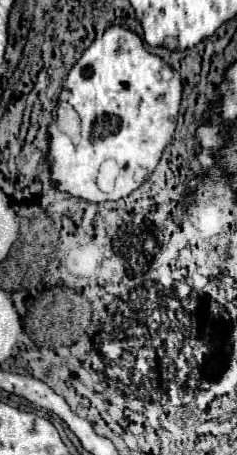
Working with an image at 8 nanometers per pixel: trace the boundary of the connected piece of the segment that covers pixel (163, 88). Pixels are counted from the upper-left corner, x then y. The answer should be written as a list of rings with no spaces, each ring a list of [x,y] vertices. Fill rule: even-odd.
[[[117,25],[109,27],[73,65],[59,97],[79,113],[79,137],[73,139],[55,123],[49,127],[51,151],[47,159],[53,165],[51,179],[59,183],[59,191],[91,203],[117,201],[135,191],[153,173],[163,149],[173,139],[181,97],[183,85],[177,71],[161,57],[151,55],[137,33]],[[107,159],[115,159],[119,167],[113,191],[101,191],[97,185],[99,167]]]

